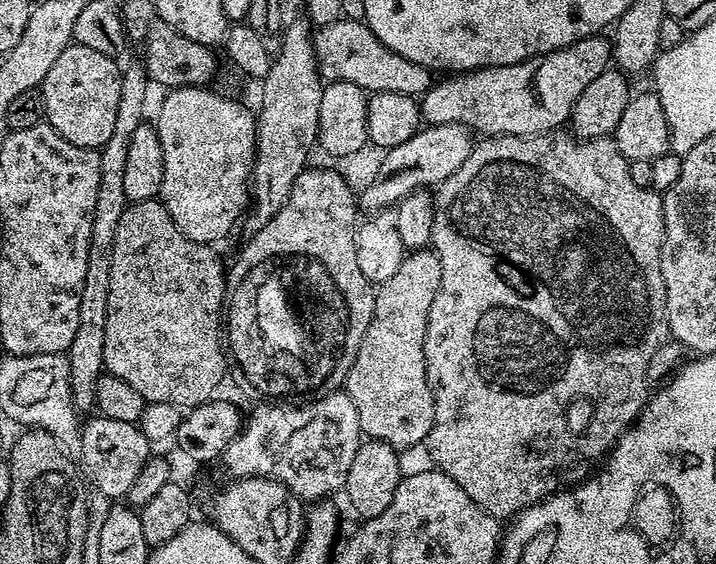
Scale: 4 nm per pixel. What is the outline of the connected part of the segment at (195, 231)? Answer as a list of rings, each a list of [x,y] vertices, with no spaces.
[[[208,86],[174,88],[160,104],[154,127],[162,142],[164,177],[160,196],[178,230],[199,244],[215,245],[232,227],[241,223],[250,204],[250,181],[256,161],[256,116],[236,100],[211,92]]]

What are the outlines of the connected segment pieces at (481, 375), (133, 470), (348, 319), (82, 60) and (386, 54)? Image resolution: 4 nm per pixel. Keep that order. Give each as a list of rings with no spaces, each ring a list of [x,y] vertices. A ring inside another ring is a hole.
[[[557,130],[543,132],[537,136],[489,136],[481,139],[473,147],[470,158],[466,158],[466,162],[462,162],[462,166],[458,166],[458,170],[454,174],[450,174],[450,178],[439,185],[434,196],[434,203],[436,209],[434,210],[434,230],[430,248],[440,260],[442,282],[438,294],[434,298],[434,306],[430,306],[430,318],[426,326],[426,342],[424,343],[428,382],[432,386],[432,397],[434,398],[434,422],[426,443],[432,455],[433,465],[450,478],[454,478],[454,482],[458,482],[458,486],[462,486],[462,490],[466,490],[466,494],[470,494],[472,501],[478,506],[482,506],[482,510],[486,510],[491,516],[497,518],[505,518],[504,516],[512,518],[525,510],[535,509],[541,500],[548,499],[555,492],[583,484],[601,467],[602,461],[611,453],[616,444],[616,439],[631,424],[636,423],[636,417],[640,415],[644,405],[650,399],[648,363],[650,358],[654,358],[654,350],[658,350],[658,346],[662,346],[670,336],[668,315],[666,314],[666,286],[662,278],[662,258],[660,257],[660,251],[664,245],[664,198],[661,193],[653,192],[650,188],[640,188],[638,182],[634,182],[634,178],[630,174],[630,161],[620,153],[615,139],[597,136],[594,140],[581,140],[567,131]]]
[[[99,414],[83,421],[80,429],[82,438],[82,468],[91,487],[109,498],[124,498],[134,480],[150,457],[150,443],[143,430],[130,422],[118,422]]]
[[[309,166],[294,182],[290,190],[290,198],[262,226],[262,230],[251,233],[247,237],[248,245],[240,252],[240,257],[236,260],[236,265],[229,267],[226,272],[226,348],[236,359],[238,367],[244,371],[244,376],[261,392],[264,396],[300,396],[296,398],[308,398],[313,394],[323,394],[325,392],[337,391],[347,381],[348,371],[358,354],[358,346],[366,334],[366,326],[370,326],[370,318],[374,310],[374,285],[368,281],[366,275],[362,274],[361,267],[358,266],[358,254],[356,253],[356,239],[358,231],[358,221],[356,222],[356,212],[358,213],[358,196],[353,192],[352,187],[340,177],[339,171],[332,168],[315,168]]]
[[[73,42],[58,54],[54,66],[50,66],[50,74],[46,74],[42,85],[44,114],[46,123],[62,134],[66,142],[100,150],[110,138],[117,121],[119,95],[122,94],[122,68],[116,63],[113,57]]]
[[[341,18],[325,28],[316,28],[312,36],[312,45],[316,55],[316,65],[320,78],[325,82],[354,82],[354,86],[365,92],[393,92],[417,98],[424,95],[434,83],[434,76],[429,69],[394,54],[376,35],[368,29],[363,20],[346,20]]]

